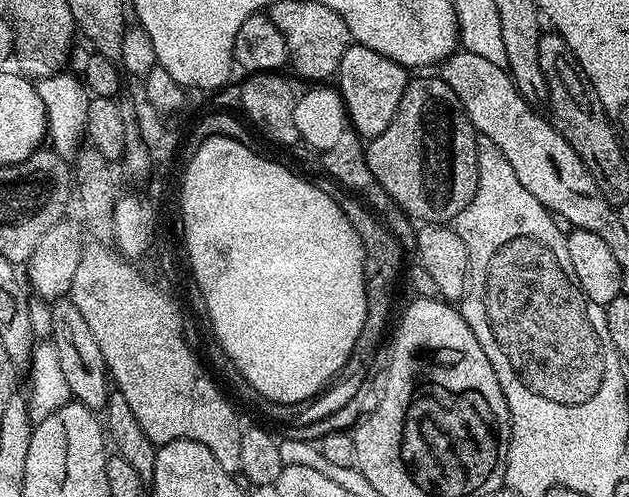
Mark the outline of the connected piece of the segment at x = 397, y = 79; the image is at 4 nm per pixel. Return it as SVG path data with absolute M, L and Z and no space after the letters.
M357 45L346 48L344 57L338 66L336 87L346 102L346 114L350 116L351 125L363 140L374 139L380 133L384 133L384 129L388 129L400 105L400 97L404 97L407 82L407 68L376 53L376 49Z

